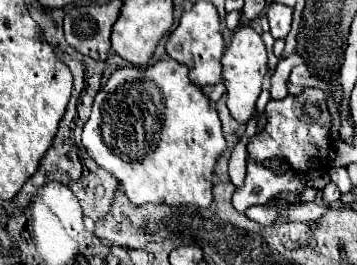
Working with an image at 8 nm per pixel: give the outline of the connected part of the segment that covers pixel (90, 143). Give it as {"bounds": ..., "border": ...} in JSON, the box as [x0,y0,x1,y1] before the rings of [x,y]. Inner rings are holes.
{"bounds":[83,58,227,208],"border":[[[163,58],[149,68],[127,66],[111,74],[95,96],[93,112],[83,126],[83,146],[101,168],[113,172],[133,204],[195,204],[207,208],[213,200],[213,168],[217,158],[225,152],[227,142],[221,134],[217,110],[209,98],[199,86],[189,82],[183,64]]]}

